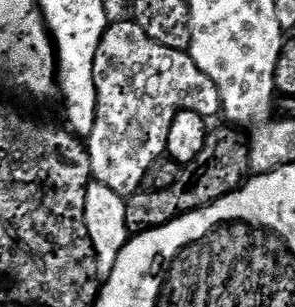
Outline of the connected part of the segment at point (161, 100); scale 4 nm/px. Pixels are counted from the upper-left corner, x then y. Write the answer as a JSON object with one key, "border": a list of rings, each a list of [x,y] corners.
{"border":[[[114,20],[105,30],[95,55],[97,118],[87,139],[92,180],[111,187],[123,198],[142,188],[151,163],[166,156],[167,135],[175,115],[195,111],[206,119],[221,113],[219,87],[183,49],[155,43],[144,24]]]}

